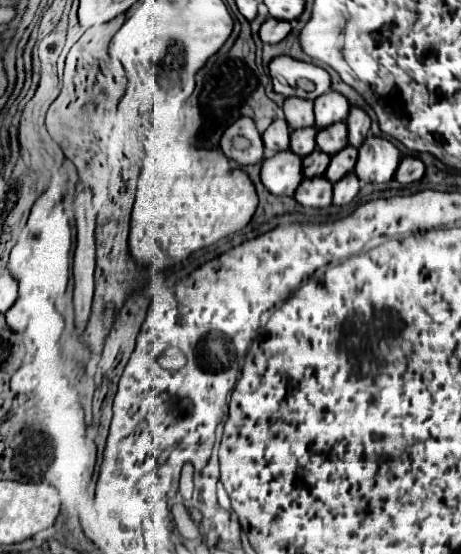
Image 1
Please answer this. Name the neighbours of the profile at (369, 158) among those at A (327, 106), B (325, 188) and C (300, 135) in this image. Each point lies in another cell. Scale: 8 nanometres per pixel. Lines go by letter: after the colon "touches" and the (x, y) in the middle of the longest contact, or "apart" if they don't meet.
A: apart
B: apart
C: apart

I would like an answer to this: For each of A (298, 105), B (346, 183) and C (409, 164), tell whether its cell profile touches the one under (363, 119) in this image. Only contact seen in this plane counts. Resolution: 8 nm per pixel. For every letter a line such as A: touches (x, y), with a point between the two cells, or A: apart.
A: apart
B: apart
C: apart

